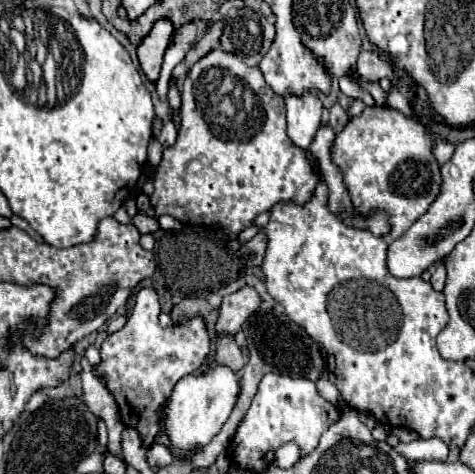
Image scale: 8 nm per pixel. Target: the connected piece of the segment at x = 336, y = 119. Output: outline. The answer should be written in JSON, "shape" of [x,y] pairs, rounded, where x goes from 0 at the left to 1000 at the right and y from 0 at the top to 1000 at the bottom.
{"shape":[[[707,215],[707,219],[695,228],[695,262],[699,262],[703,278],[716,278],[716,274],[728,266],[728,257],[733,257],[733,253],[737,253],[737,249],[728,245],[724,228]]]}

